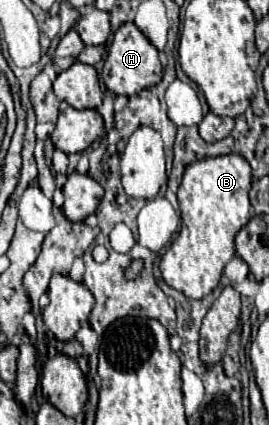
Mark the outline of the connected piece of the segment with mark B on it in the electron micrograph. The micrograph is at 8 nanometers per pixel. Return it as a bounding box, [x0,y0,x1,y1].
[159,154,251,300]

